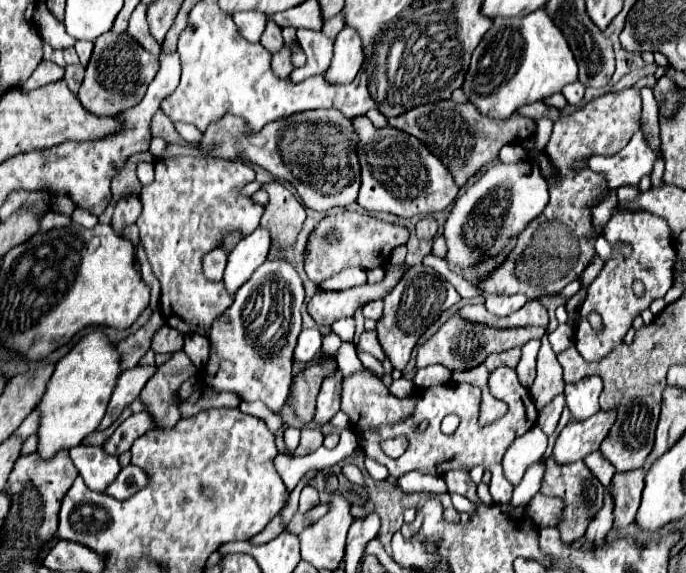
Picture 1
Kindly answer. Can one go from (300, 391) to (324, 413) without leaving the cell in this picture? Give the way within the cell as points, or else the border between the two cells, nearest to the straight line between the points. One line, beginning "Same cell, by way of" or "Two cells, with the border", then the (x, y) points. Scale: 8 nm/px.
Two cells, with the border (313, 421), (316, 412), (317, 396), (319, 395), (322, 381), (326, 377), (331, 376), (331, 374), (334, 374), (337, 369)

